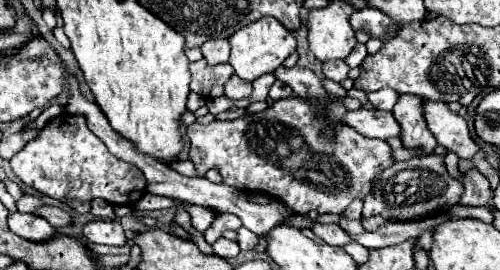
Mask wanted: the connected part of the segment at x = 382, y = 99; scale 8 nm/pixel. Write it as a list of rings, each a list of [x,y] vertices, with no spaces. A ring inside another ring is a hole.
[[[380,89],[380,91],[374,91],[374,93],[368,93],[368,101],[374,105],[374,109],[384,109],[384,111],[392,111],[394,103],[398,99],[398,93],[394,89]]]

